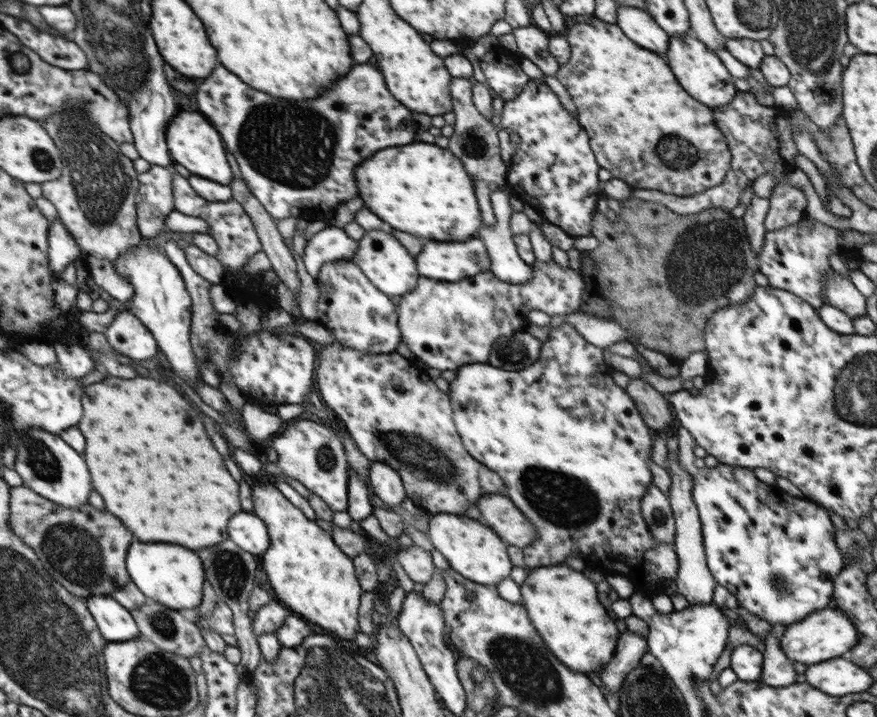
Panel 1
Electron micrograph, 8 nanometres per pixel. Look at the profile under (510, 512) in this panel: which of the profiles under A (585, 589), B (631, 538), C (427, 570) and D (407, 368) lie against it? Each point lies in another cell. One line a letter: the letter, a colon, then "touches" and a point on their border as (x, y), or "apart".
A: apart
B: touches (525, 517)
C: apart
D: touches (489, 493)

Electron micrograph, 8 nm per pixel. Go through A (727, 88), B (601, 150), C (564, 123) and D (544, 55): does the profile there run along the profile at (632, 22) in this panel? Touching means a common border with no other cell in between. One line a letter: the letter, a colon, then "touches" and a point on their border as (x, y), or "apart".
A: touches (667, 47)
B: touches (635, 42)
C: apart
D: apart

